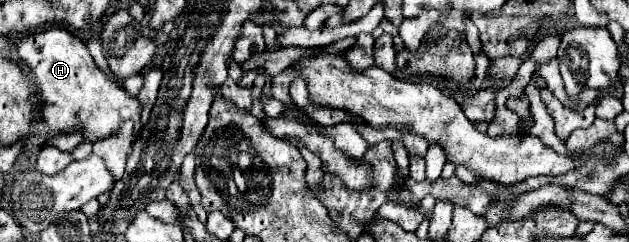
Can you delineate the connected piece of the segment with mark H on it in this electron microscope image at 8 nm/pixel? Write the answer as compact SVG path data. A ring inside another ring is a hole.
M48 29L48 33L22 37L18 55L28 63L38 81L38 93L46 105L40 115L50 127L50 135L80 127L86 141L96 141L98 137L116 133L124 119L132 119L134 129L140 131L140 103L120 85L112 83L112 79L96 67L88 47L66 29Z

